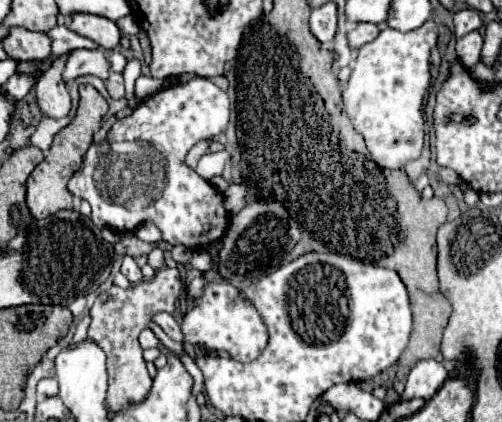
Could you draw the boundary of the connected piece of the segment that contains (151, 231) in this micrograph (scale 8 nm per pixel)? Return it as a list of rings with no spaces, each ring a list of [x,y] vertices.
[[[144,223],[144,225],[140,225],[140,227],[134,231],[134,235],[136,235],[138,239],[142,239],[142,241],[148,241],[148,243],[156,243],[156,241],[162,239],[162,235],[160,235],[160,231],[158,231],[158,227],[156,227],[154,223]]]

